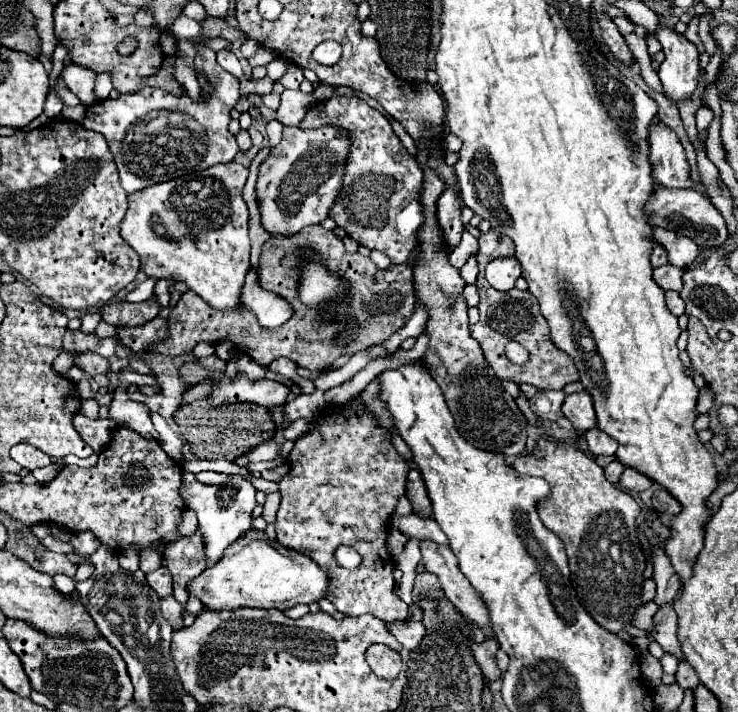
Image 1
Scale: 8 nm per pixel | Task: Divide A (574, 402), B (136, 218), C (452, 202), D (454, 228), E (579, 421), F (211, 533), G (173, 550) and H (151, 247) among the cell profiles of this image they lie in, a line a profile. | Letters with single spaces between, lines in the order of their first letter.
A E
B H
C D
F
G

